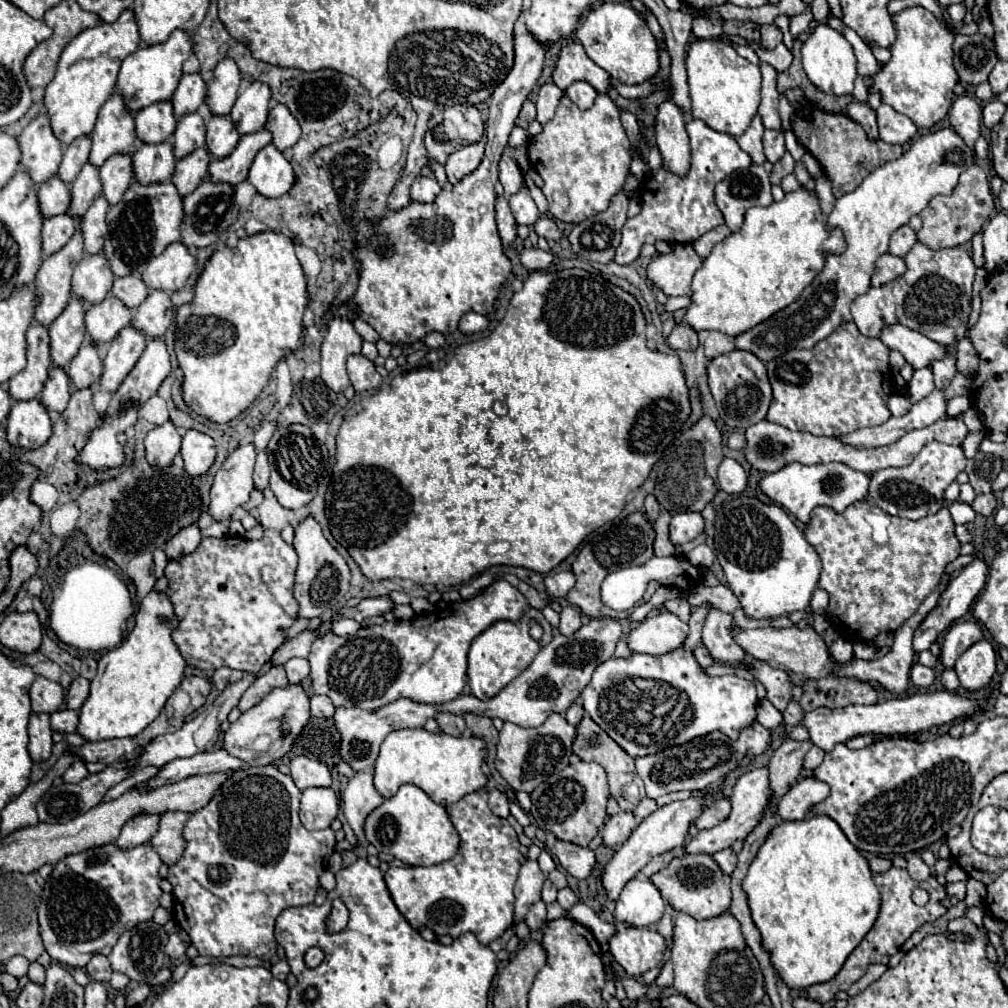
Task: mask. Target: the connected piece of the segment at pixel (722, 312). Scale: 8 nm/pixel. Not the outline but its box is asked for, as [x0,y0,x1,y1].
[685,187,845,337]

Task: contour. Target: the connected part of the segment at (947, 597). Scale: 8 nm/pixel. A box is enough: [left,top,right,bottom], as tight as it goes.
[913,557,989,653]

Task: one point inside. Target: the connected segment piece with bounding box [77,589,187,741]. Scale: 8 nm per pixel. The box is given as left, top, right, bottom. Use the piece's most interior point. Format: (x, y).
(133, 681)

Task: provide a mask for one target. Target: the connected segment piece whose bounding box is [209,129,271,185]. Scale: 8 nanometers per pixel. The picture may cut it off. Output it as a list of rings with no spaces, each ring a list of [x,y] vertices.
[[[261,129],[249,135],[243,135],[237,143],[237,147],[223,159],[213,159],[209,165],[209,177],[213,181],[225,181],[231,185],[237,185],[247,179],[249,167],[253,163],[253,157],[259,149],[263,149],[271,141],[271,131]]]

